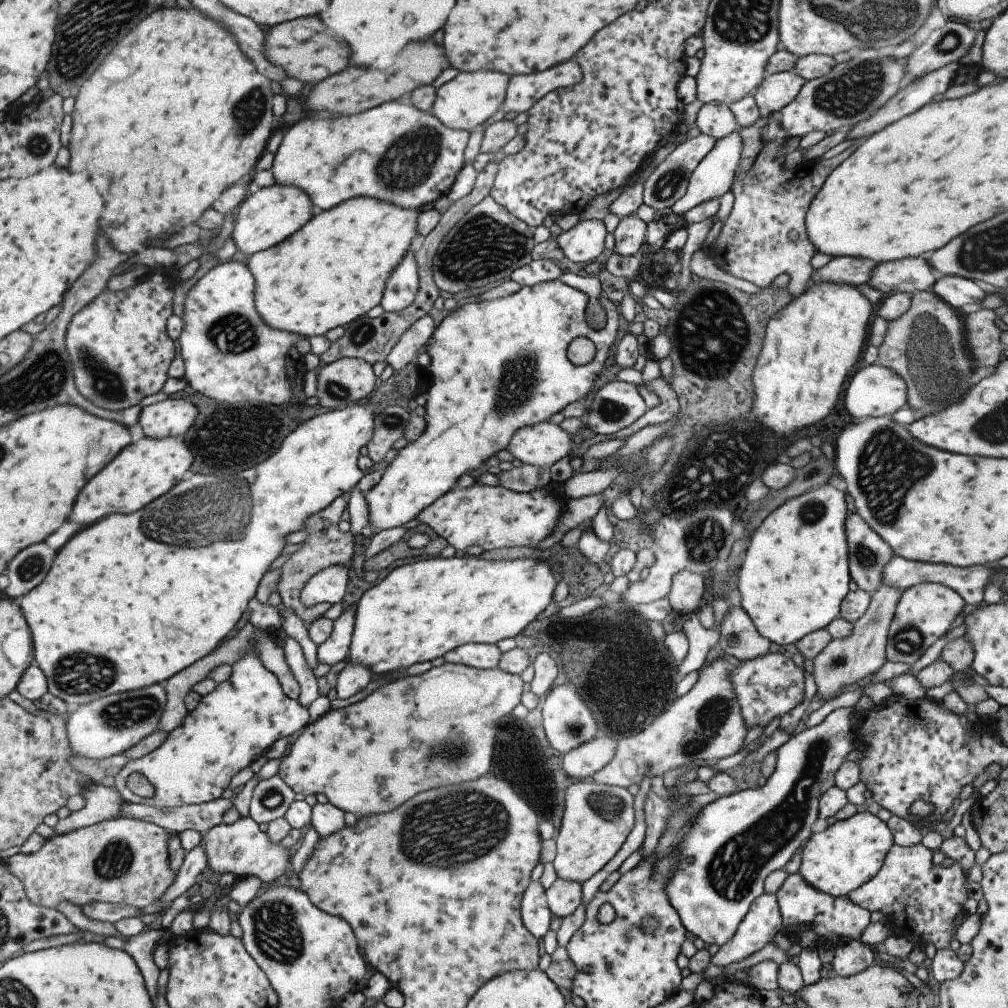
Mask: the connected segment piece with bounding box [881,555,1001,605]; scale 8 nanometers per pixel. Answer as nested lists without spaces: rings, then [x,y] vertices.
[[[893,555],[891,556],[891,560],[883,566],[881,585],[891,584],[897,590],[904,591],[910,586],[921,583],[942,584],[953,590],[953,592],[956,592],[963,599],[965,605],[979,604],[983,598],[983,589],[986,587],[986,582],[989,582],[997,572],[1001,572],[1001,569],[986,567],[984,565],[952,567],[951,565],[907,560],[903,557]]]

